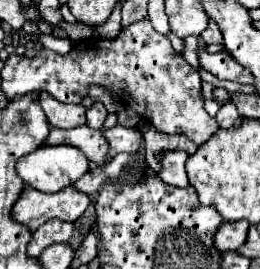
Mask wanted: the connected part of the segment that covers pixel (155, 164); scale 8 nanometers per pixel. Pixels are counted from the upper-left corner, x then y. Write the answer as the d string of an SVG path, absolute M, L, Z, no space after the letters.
M143 124L141 126L143 132L143 140L145 140L145 161L148 166L158 172L161 169L159 162L155 158L155 154L159 150L184 150L187 154L192 155L197 151L197 146L189 140L185 140L183 136L161 136L161 132L157 132L151 124Z

